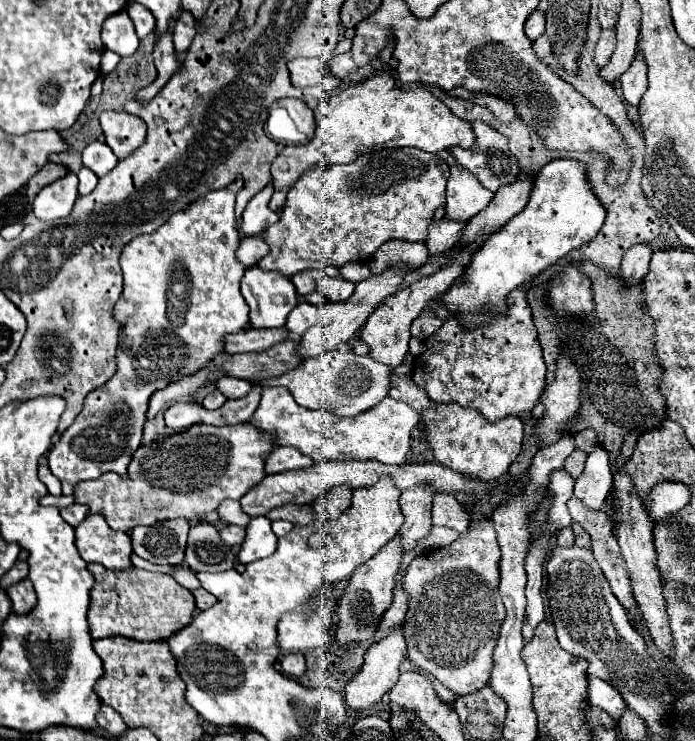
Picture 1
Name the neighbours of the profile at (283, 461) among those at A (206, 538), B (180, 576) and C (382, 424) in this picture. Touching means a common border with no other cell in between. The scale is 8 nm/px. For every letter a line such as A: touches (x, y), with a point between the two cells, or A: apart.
A: apart
B: apart
C: touches (299, 451)

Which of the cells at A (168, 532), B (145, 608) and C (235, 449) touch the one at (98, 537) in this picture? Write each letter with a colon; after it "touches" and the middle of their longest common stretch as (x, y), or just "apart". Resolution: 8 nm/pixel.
A: touches (131, 543)
B: touches (111, 568)
C: touches (108, 523)

